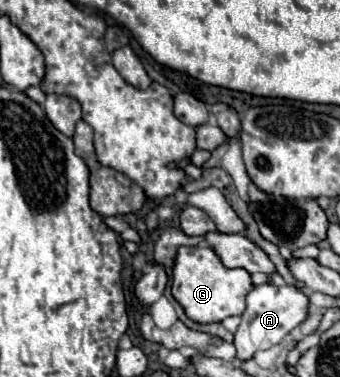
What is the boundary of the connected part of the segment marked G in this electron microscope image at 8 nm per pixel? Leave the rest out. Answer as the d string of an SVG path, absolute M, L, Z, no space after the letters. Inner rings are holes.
M181 247L173 267L173 297L181 303L187 317L197 323L217 323L245 311L245 295L253 289L245 269L227 269L209 247Z

